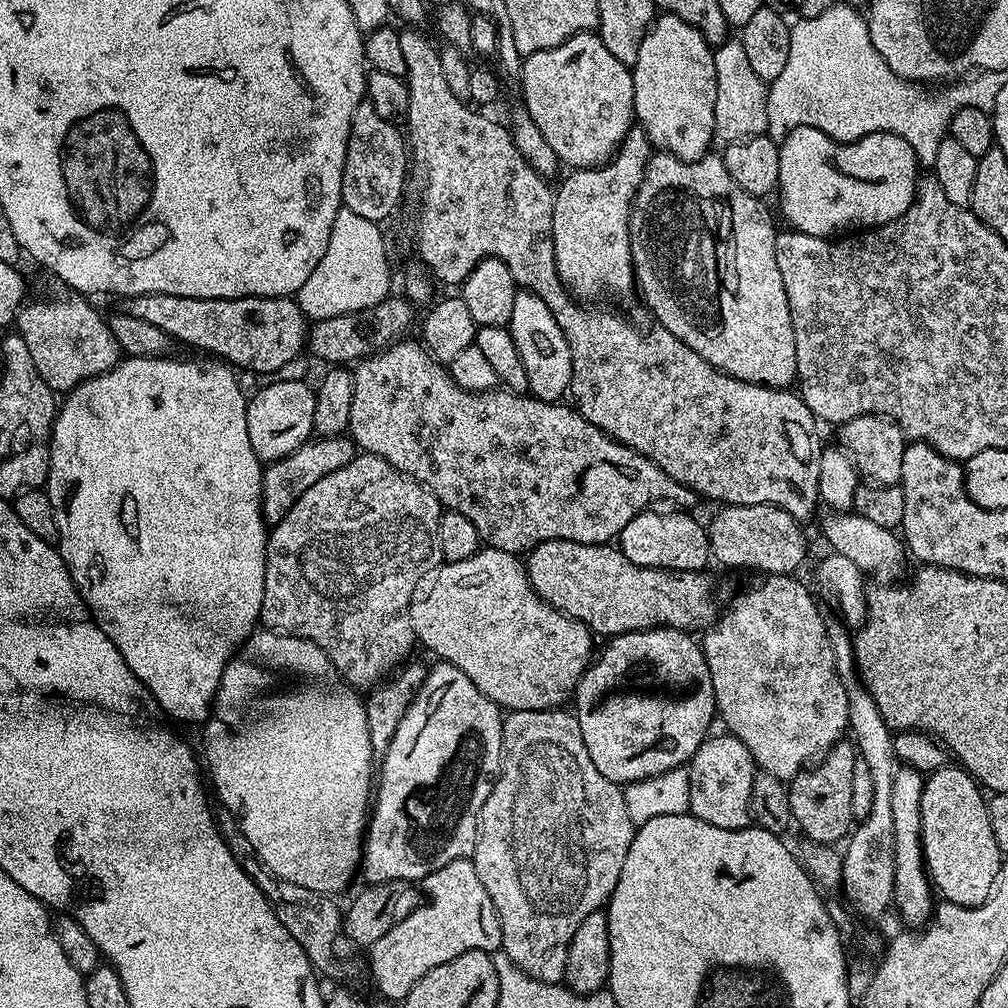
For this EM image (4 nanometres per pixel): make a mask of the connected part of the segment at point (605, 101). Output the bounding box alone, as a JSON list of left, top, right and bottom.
[518,31,634,169]

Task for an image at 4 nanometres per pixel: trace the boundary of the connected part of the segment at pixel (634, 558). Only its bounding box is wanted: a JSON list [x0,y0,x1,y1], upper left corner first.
[618,510,712,572]

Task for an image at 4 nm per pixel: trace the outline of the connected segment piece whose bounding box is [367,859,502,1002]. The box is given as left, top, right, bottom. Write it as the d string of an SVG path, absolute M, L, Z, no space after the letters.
M471 859L446 862L442 870L434 870L422 881L422 892L426 899L394 930L386 930L378 942L374 942L368 956L368 968L372 971L372 980L381 997L389 1002L402 1002L410 994L414 982L426 974L434 966L442 966L442 962L450 962L450 958L458 958L458 954L466 954L470 950L482 950L486 953L497 951L502 945L500 919L494 910L494 902L490 894L486 894L486 886L482 886L482 878L478 878L478 870Z

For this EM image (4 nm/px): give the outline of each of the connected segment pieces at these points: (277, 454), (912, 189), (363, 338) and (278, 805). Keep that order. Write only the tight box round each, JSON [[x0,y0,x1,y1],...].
[[246,379,316,461],[779,126,918,238],[306,294,413,366],[202,630,374,894]]

